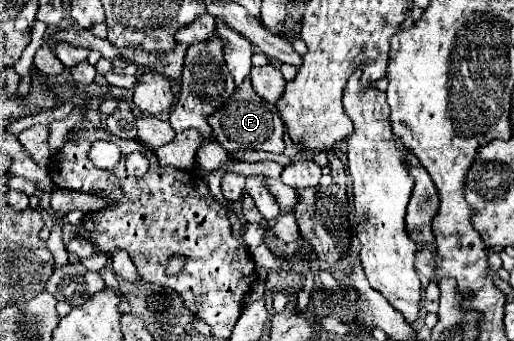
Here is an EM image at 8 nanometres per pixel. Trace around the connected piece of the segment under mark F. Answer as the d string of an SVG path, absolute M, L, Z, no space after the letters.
M246 80L240 90L234 92L230 106L226 104L216 112L212 118L208 118L216 130L216 140L224 144L230 154L244 152L244 150L266 150L274 154L282 154L284 150L284 126L280 122L280 114L274 104L264 102L258 94L254 94L250 80Z

